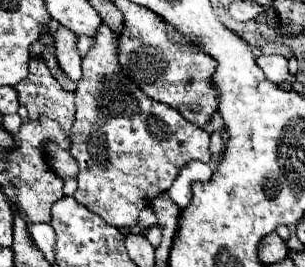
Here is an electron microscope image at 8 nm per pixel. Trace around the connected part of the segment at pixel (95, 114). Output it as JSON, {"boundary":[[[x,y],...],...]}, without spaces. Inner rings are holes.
{"boundary":[[[105,23],[99,25],[95,35],[95,43],[87,57],[83,57],[83,77],[77,83],[75,105],[77,115],[71,127],[71,155],[79,165],[77,181],[79,187],[75,191],[75,199],[105,219],[109,225],[123,227],[135,225],[141,209],[149,207],[151,201],[169,189],[169,185],[177,179],[179,171],[189,161],[211,163],[209,153],[209,135],[201,131],[197,125],[185,121],[175,109],[147,97],[139,87],[123,73],[119,61],[119,33],[111,31]]]}

